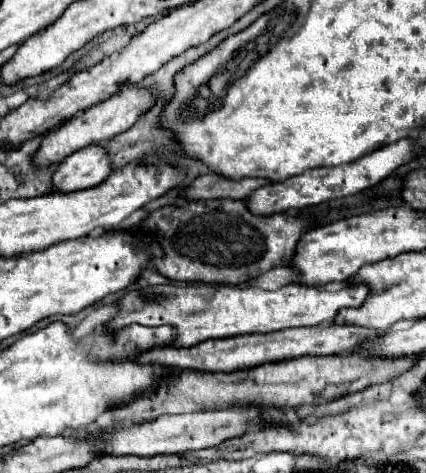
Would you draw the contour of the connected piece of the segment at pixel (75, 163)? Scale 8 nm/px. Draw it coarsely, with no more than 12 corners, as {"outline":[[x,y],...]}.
{"outline":[[104,144],[62,160],[52,176],[58,192],[94,188],[112,172]]}

